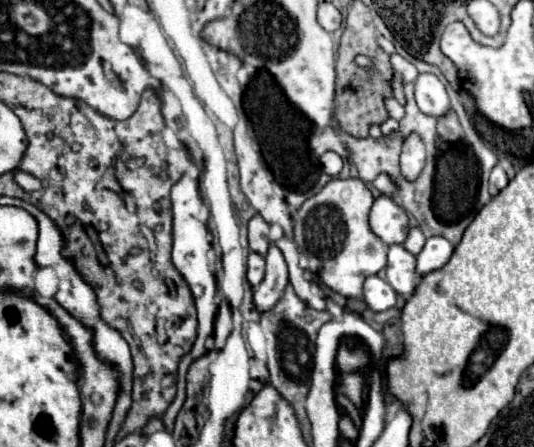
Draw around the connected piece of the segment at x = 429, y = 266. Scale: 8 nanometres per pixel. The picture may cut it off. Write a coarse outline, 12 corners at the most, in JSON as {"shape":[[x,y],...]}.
{"shape":[[442,236],[426,240],[416,256],[418,278],[442,268],[454,252]]}

